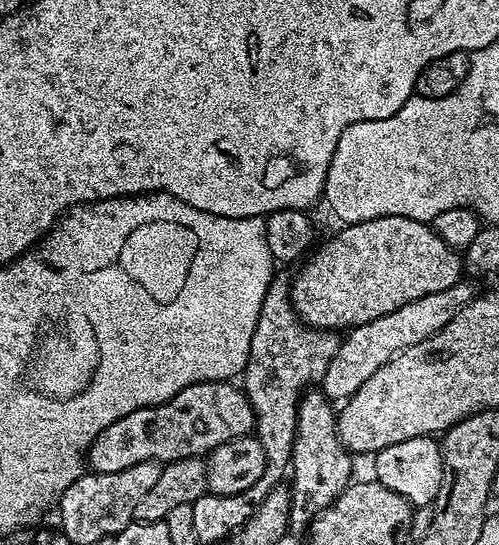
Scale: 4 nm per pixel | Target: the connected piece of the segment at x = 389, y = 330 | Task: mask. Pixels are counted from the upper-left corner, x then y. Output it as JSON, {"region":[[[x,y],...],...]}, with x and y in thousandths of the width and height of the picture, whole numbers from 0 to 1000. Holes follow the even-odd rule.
{"region":[[[928,510],[918,516],[914,525],[898,525],[898,532],[874,532],[874,539],[850,539],[850,547],[834,547],[834,554],[810,554],[802,569],[786,569],[786,576],[770,576],[770,583],[745,583],[745,591],[723,594],[711,602],[699,604],[685,617],[685,633],[681,642],[673,642],[673,657],[657,664],[657,679],[649,694],[641,699],[641,716],[653,725],[661,738],[691,738],[699,734],[770,664],[794,657],[818,635],[834,635],[834,628],[850,628],[850,620],[866,620],[922,569],[930,569],[960,541],[962,528],[956,519]],[[942,519],[942,521],[940,521]]]}

